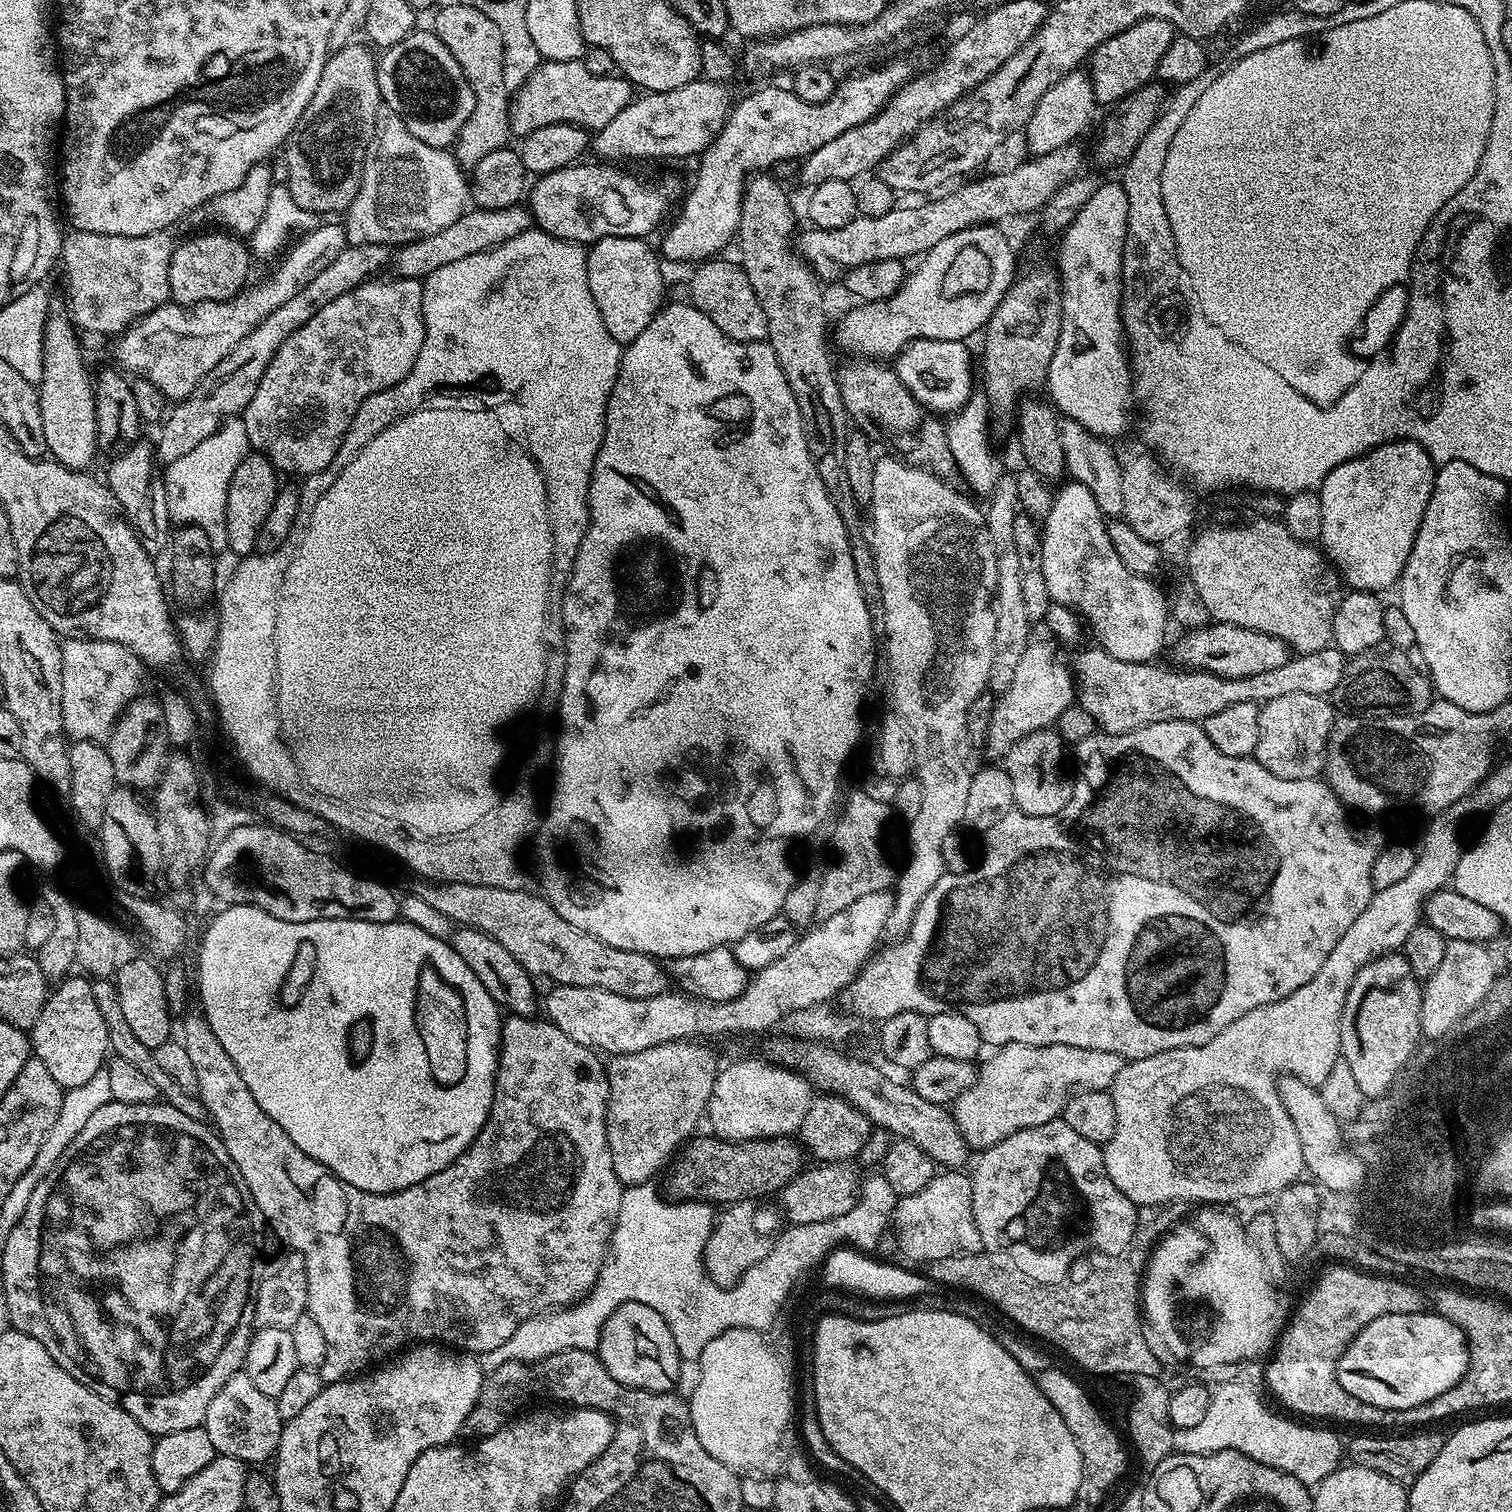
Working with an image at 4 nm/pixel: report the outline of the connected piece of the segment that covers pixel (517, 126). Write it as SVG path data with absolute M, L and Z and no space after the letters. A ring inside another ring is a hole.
M544 60L540 67L530 74L530 78L521 86L510 100L510 132L513 137L523 138L529 136L534 130L542 126L554 126L555 124L574 124L578 128L599 130L611 122L622 110L633 103L634 88L627 79L615 80L612 76L595 76L590 69L580 60L570 62L554 62Z

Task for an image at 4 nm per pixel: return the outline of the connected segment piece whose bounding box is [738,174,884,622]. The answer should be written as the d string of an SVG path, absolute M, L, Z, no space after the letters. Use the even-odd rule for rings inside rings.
M753 174L744 185L744 196L740 200L740 256L738 263L743 268L746 278L750 278L750 286L754 286L754 294L758 294L758 302L762 302L762 310L766 310L768 323L768 339L766 343L774 350L778 358L778 366L782 366L782 374L786 374L786 382L798 402L798 410L804 419L804 430L808 434L810 458L818 470L818 478L822 478L822 486L826 486L826 494L830 502L834 502L834 510L842 518L848 531L850 542L850 558L854 558L854 574L858 574L858 586L862 586L862 594L866 598L866 606L870 610L870 618L876 622L883 617L882 586L878 582L878 566L874 558L874 550L869 537L860 529L861 507L850 494L850 482L846 478L846 458L844 457L844 439L850 431L844 425L846 411L840 397L837 373L832 368L832 360L828 357L828 346L824 342L824 296L820 293L821 281L815 272L808 267L799 251L794 250L794 233L796 216L792 213L792 204L786 193L780 189L778 181L772 174Z

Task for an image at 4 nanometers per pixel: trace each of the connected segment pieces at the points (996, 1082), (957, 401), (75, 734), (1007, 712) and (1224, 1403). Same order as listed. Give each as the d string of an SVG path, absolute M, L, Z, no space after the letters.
M1005 1044L993 1052L996 1053L984 1065L979 1065L970 1090L962 1093L950 1108L972 1150L989 1148L1018 1130L1042 1126L1057 1119L1073 1090L1111 1089L1126 1063L1123 1056L1113 1052L1082 1050L1061 1044Z
M913 340L912 343L904 345L899 356L895 357L894 369L902 386L910 392L922 409L932 414L955 414L971 399L974 387L971 380L972 356L968 353L968 346L962 340Z
M68 638L63 641L60 653L62 731L65 737L73 741L99 741L111 732L116 717L124 711L124 707L136 699L136 675L139 674L140 668L142 669L141 661L137 660L126 646L109 640Z
M1029 643L1026 654L1022 654L1022 662L1018 662L1018 670L1014 670L1010 686L1006 691L999 693L996 709L988 727L986 745L988 744L992 752L1004 752L1015 740L1028 735L1031 737L1039 730L1044 730L1047 724L1048 727L1055 725L1062 710L1073 707L1077 696L1078 688L1074 683L1073 669L1056 660L1055 646Z
M1224 1384L1212 1392L1210 1410L1198 1426L1177 1428L1173 1434L1176 1452L1206 1454L1232 1448L1283 1472L1290 1473L1304 1484L1315 1486L1325 1480L1335 1468L1341 1467L1342 1440L1324 1428L1307 1428L1292 1420L1275 1416L1264 1400L1248 1384Z

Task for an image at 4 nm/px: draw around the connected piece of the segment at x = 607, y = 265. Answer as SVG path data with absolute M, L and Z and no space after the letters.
M607 236L587 249L590 294L602 314L602 322L606 322L606 330L610 330L610 338L614 338L621 346L634 342L634 338L638 338L638 334L642 334L642 330L650 326L650 322L665 303L664 276L660 273L661 261L654 248L652 253L648 243L647 239L639 236Z

